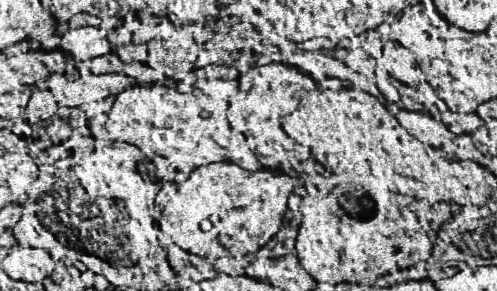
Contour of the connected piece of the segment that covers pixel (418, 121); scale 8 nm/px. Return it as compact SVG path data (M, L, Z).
M398 111L396 113L398 123L414 135L418 141L430 145L430 147L440 147L448 141L452 141L454 134L448 131L448 127L442 121L436 121L430 113L424 111Z

